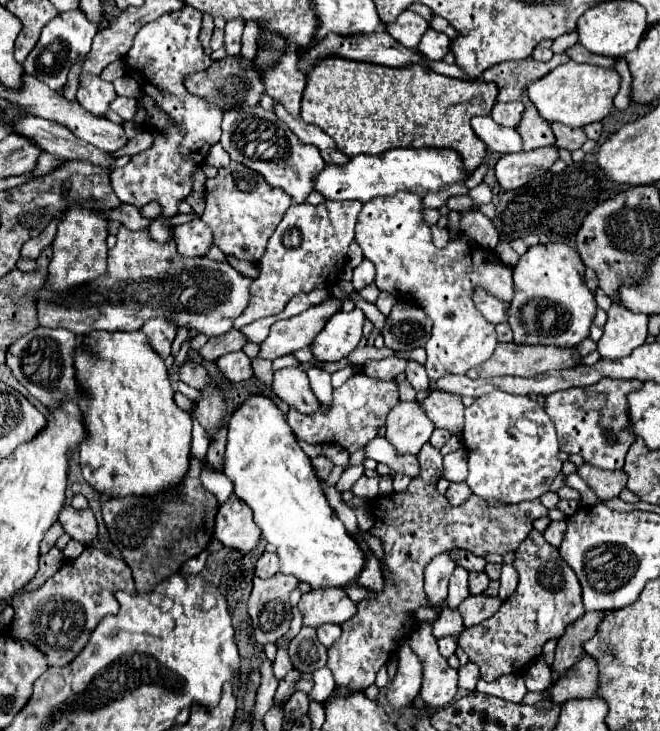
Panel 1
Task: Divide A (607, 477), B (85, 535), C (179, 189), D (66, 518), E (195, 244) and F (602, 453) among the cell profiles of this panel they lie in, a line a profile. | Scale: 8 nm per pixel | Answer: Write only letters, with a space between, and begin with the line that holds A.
A
B D
C
E
F

